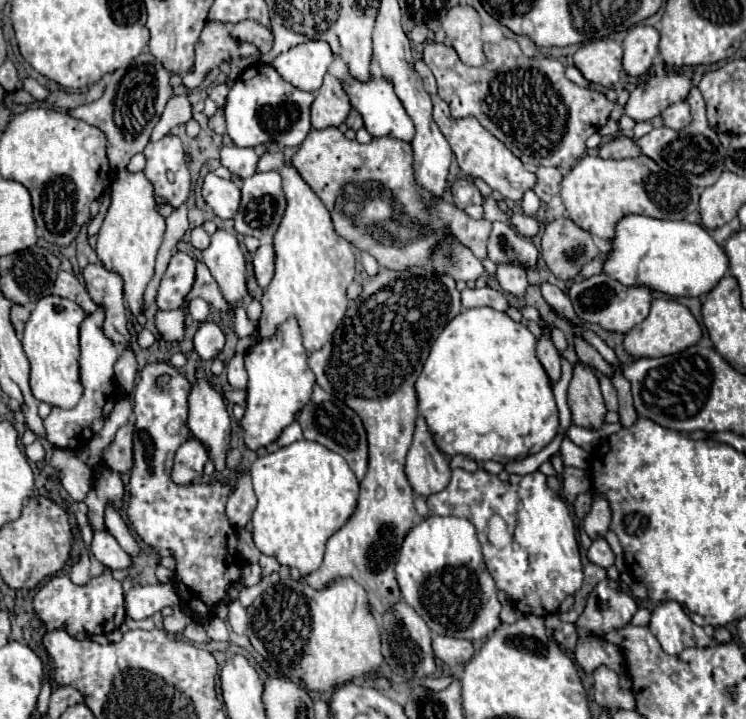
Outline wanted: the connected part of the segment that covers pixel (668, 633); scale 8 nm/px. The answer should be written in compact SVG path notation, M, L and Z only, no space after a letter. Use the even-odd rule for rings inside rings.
M664 602L652 612L650 632L658 638L664 652L678 654L684 648L706 648L714 640L704 632L702 626L696 626L684 608L678 602Z

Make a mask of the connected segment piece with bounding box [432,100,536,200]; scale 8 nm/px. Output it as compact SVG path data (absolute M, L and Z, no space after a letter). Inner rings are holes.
M436 100L434 102L434 112L432 112L434 122L438 124L440 132L448 140L460 172L472 180L472 178L482 178L492 190L498 190L504 198L508 200L522 200L522 194L528 188L534 188L536 176L524 168L524 164L498 140L494 138L476 118L452 118L450 108L446 102Z

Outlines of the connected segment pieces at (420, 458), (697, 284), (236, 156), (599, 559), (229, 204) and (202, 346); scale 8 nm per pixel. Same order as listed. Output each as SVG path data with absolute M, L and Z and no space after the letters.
M424 418L416 420L414 442L406 456L404 474L410 488L424 498L442 492L450 482L452 472L448 466L448 458L436 448L430 432L426 430Z
M628 214L614 230L602 272L624 286L646 286L672 298L708 294L728 270L728 258L720 244L700 226L686 220L656 220Z
M222 146L220 148L220 164L228 168L232 174L240 178L248 178L256 172L258 156L254 148L240 148L240 146Z
M598 538L592 542L592 546L588 548L588 560L592 564L602 566L602 568L608 568L614 564L614 554L612 554L612 550L604 538Z
M212 172L204 178L202 196L206 204L214 210L214 214L224 220L232 218L240 206L240 188L230 180L218 178Z
M214 322L200 324L194 336L194 348L202 360L214 360L224 348L224 332Z

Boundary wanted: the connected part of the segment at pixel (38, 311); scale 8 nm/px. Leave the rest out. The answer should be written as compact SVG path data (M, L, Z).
M44 296L36 302L22 336L24 352L30 360L30 388L34 398L58 408L74 408L82 398L82 384L78 376L78 328L86 318L84 310L66 298Z

